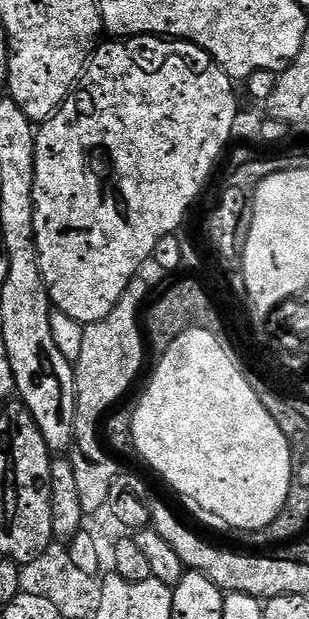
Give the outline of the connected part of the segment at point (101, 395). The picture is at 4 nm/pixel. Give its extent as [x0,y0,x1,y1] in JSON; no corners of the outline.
[71,258,165,517]

